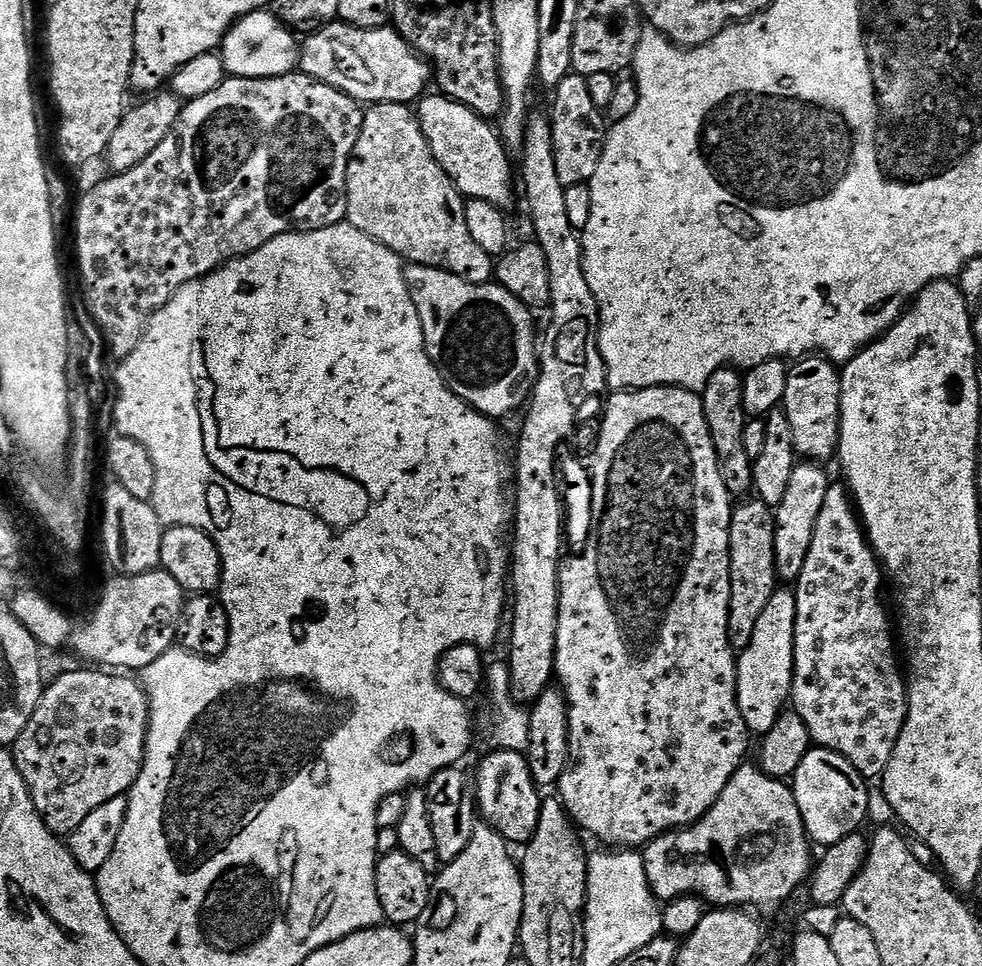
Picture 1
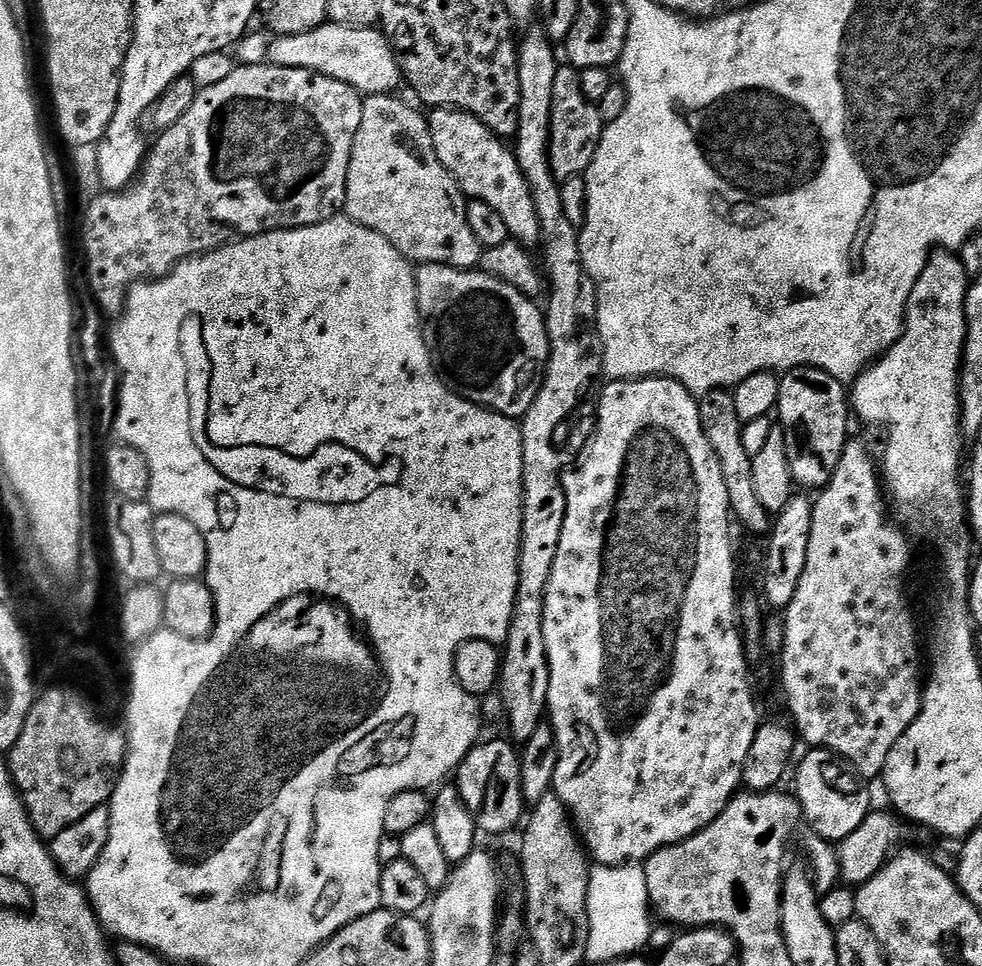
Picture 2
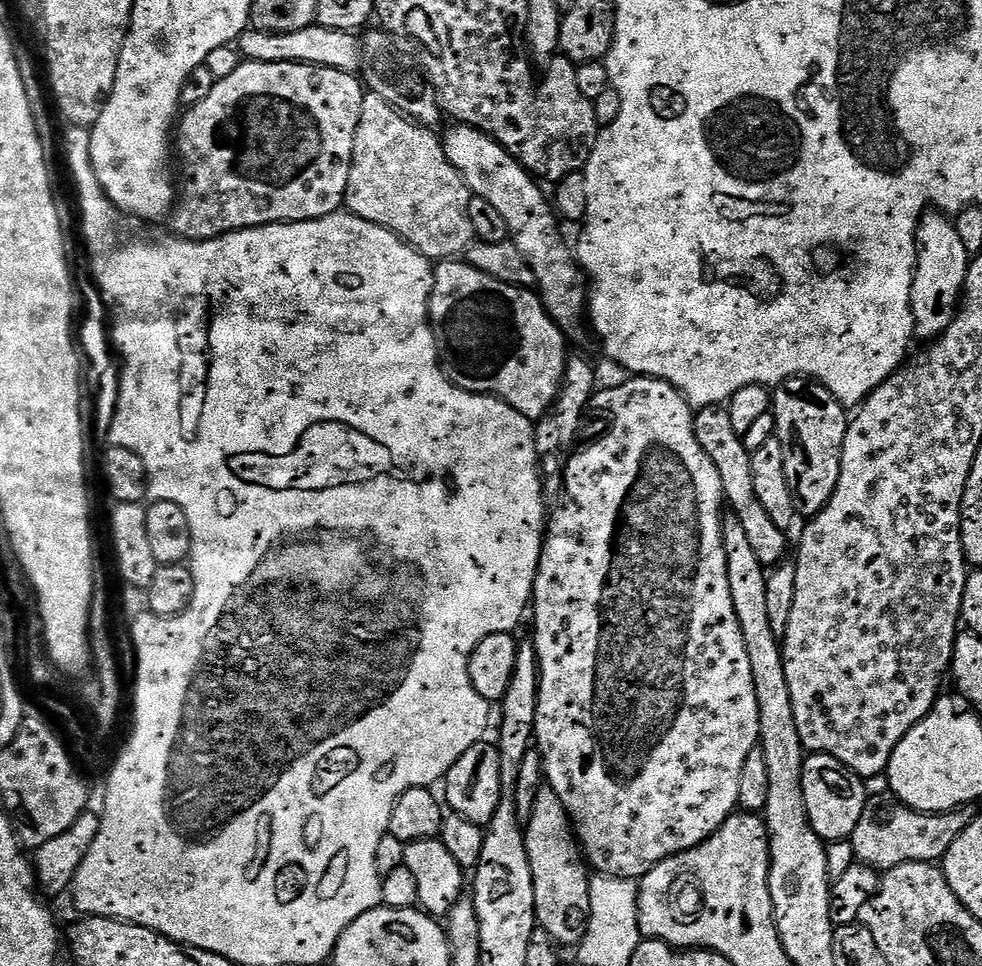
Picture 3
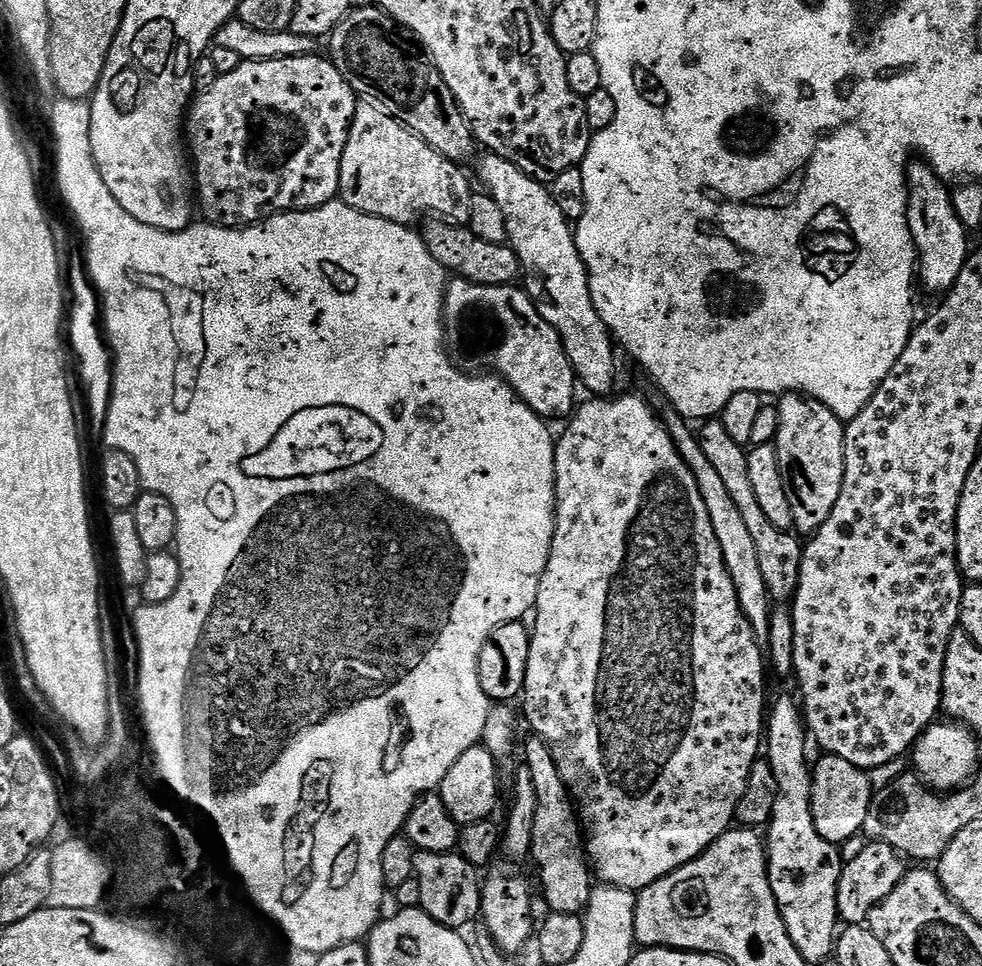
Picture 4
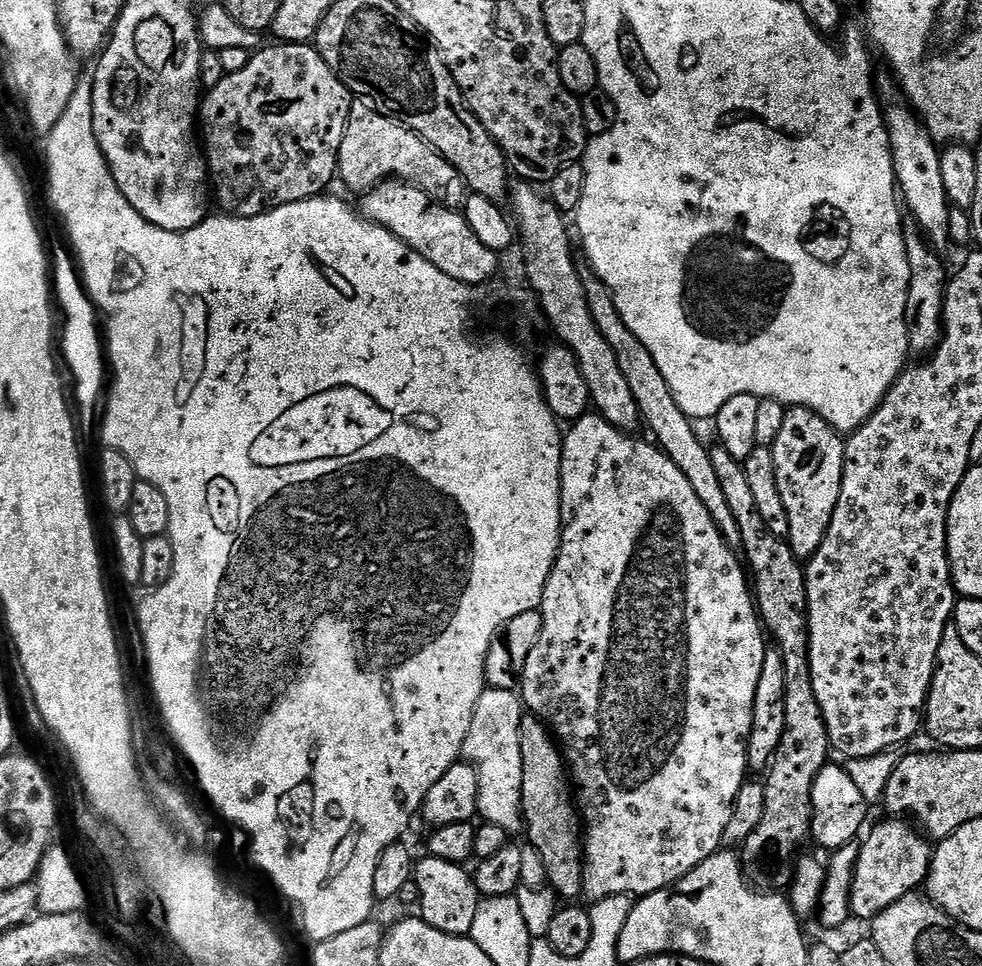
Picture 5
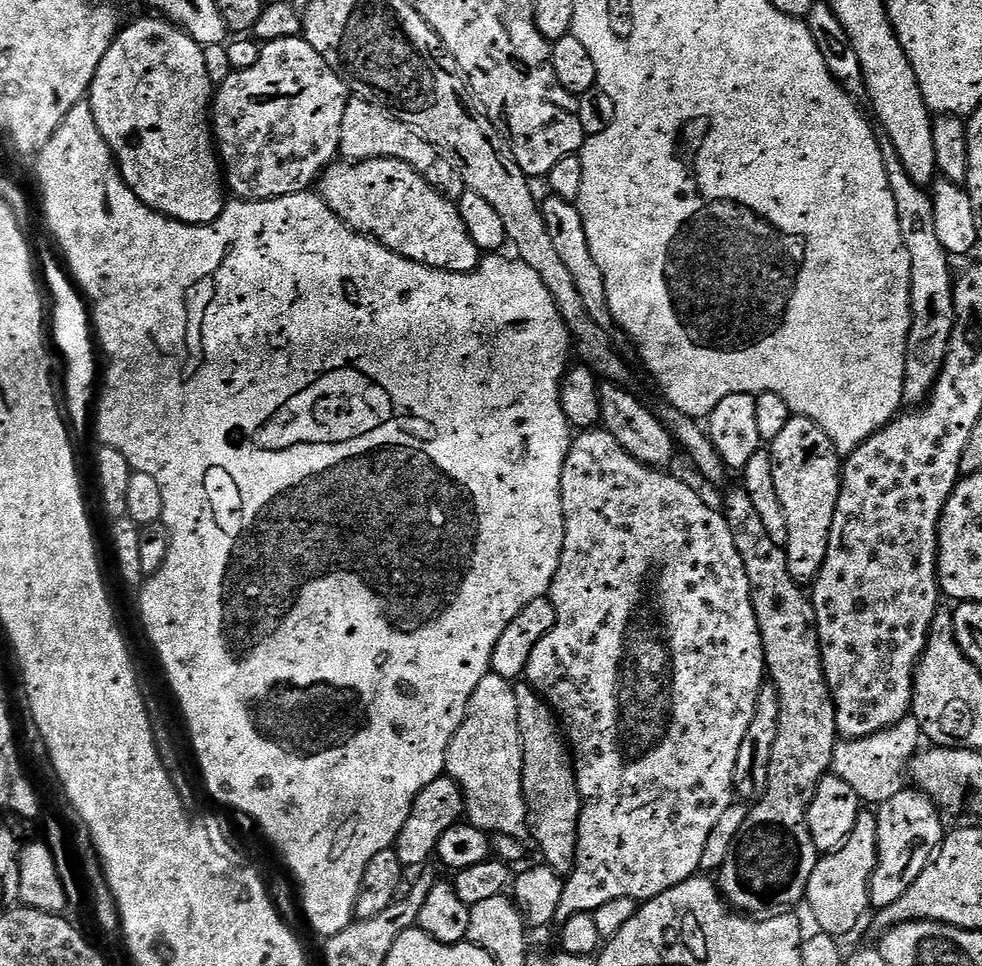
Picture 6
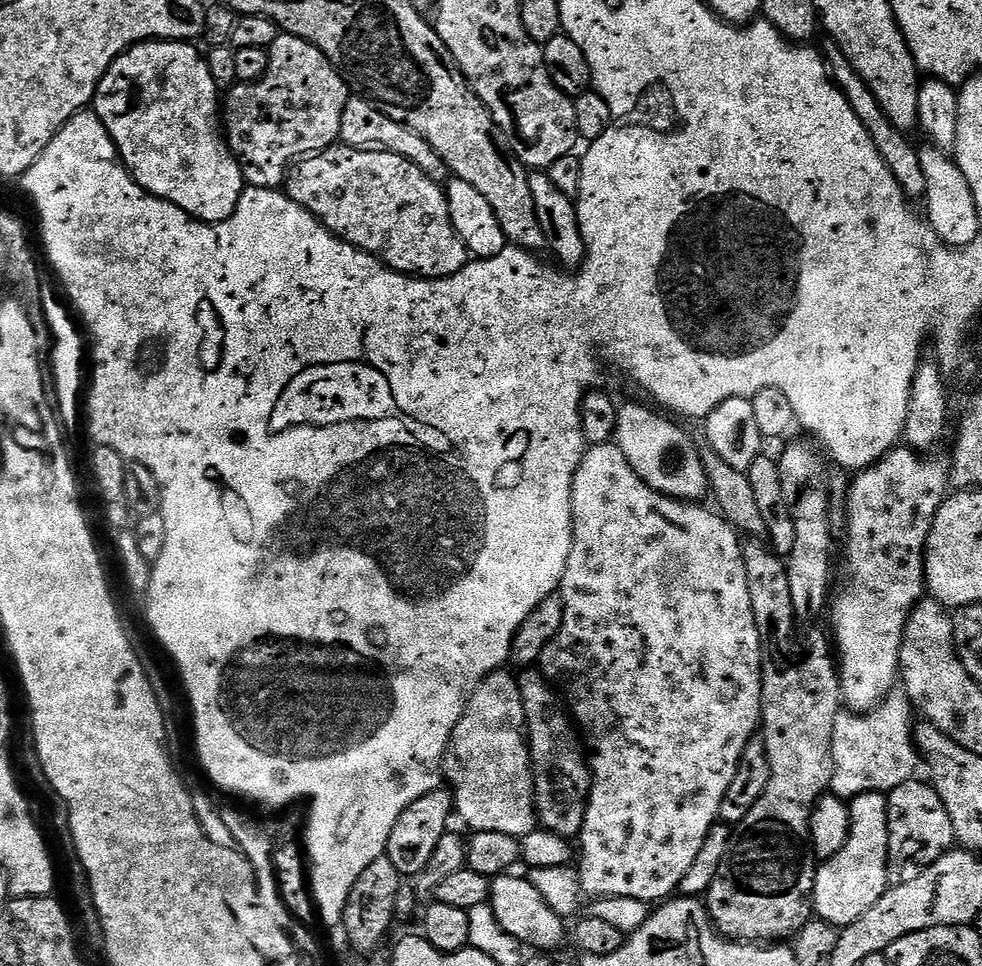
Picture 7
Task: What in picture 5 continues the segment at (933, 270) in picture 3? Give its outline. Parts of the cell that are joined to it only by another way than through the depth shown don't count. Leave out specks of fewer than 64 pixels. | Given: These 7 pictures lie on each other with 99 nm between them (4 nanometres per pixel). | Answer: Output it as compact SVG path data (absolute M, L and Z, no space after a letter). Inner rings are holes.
M896 104L884 113L884 123L888 125L894 174L899 195L905 209L918 222L928 238L929 244L937 250L949 247L950 241L950 203L941 177L939 161L941 149L937 141L928 133L923 119L911 107Z

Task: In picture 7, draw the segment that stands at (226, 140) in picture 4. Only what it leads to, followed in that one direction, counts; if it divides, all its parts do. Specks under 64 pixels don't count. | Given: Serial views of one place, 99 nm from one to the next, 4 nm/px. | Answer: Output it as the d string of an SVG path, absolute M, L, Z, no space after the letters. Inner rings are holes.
M280 34L268 49L268 69L264 77L237 83L227 96L228 104L226 100L222 108L222 124L226 129L228 146L240 164L245 185L279 189L297 158L324 152L340 140L342 110L346 110L350 89L337 68L310 42L297 36Z

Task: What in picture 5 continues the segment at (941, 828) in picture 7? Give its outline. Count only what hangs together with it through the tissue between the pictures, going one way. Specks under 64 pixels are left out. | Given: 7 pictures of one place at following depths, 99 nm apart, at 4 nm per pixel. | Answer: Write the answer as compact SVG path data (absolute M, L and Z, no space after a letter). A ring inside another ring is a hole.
M884 818L881 824L876 824L872 829L867 829L866 835L860 844L860 853L858 854L856 866L853 870L852 885L850 886L849 906L851 915L857 920L871 922L886 906L894 906L898 898L913 895L916 888L925 883L928 879L928 868L932 865L933 845L929 837L923 831L917 830L907 819L904 818Z

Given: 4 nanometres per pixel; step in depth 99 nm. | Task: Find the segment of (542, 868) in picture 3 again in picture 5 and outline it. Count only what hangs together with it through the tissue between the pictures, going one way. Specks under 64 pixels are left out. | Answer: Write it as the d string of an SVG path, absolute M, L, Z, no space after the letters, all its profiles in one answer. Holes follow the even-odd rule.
M525 715L520 723L518 746L522 746L522 824L528 828L527 843L538 850L542 862L546 866L548 884L560 896L565 896L565 901L572 902L584 890L584 845L582 843L582 820L578 815L577 805L574 803L574 792L570 787L570 777L562 755L562 749L554 739L549 727L535 716Z

